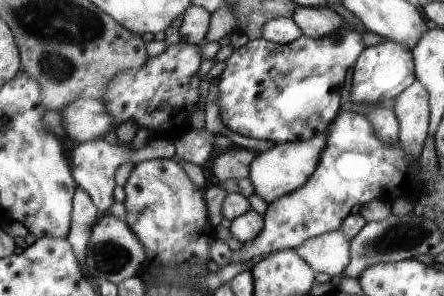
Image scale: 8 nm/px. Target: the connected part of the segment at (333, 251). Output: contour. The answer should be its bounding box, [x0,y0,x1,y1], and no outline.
[297,228,350,277]

